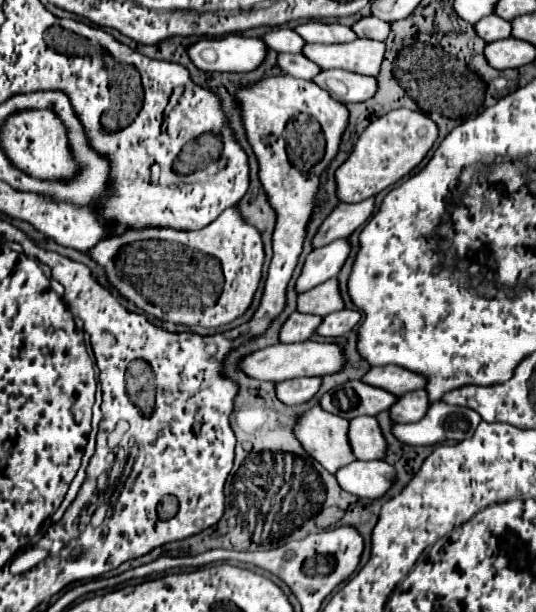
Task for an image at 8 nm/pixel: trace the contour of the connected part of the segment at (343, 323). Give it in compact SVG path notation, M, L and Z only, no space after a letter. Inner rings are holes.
M342 309L342 311L330 313L330 315L326 315L322 319L322 323L316 329L316 335L322 335L322 337L342 337L348 331L352 331L358 321L360 321L360 313L358 311Z

